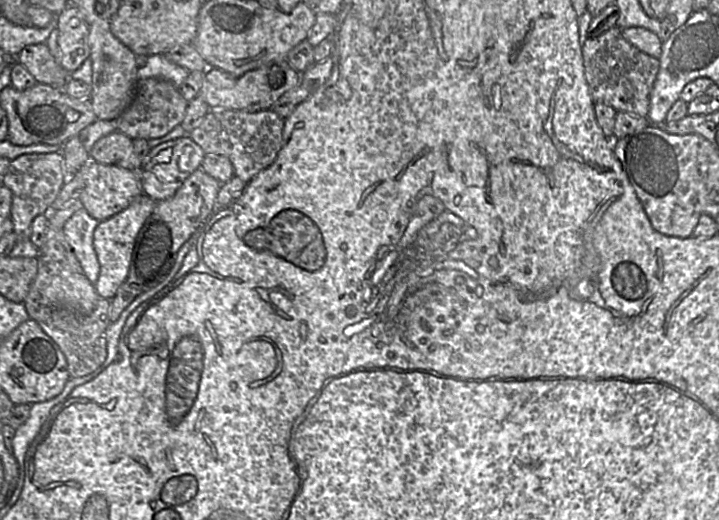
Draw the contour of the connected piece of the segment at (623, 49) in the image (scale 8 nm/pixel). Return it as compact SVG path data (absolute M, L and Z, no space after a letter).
M615 26L597 38L588 38L582 46L584 75L595 103L601 102L617 112L647 117L650 94L660 68L660 59L633 46Z

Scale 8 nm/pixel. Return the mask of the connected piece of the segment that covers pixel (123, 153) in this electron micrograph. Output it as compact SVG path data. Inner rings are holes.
M118 131L97 140L89 152L89 157L99 164L135 170L132 139Z

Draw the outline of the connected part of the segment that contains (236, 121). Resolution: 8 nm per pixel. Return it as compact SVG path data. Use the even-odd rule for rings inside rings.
M210 109L201 124L186 135L201 147L205 155L227 157L234 175L248 183L276 159L281 147L283 126L284 119L270 109L256 112Z

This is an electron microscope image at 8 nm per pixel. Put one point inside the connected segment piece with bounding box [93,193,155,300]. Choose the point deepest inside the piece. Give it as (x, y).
(114, 238)

